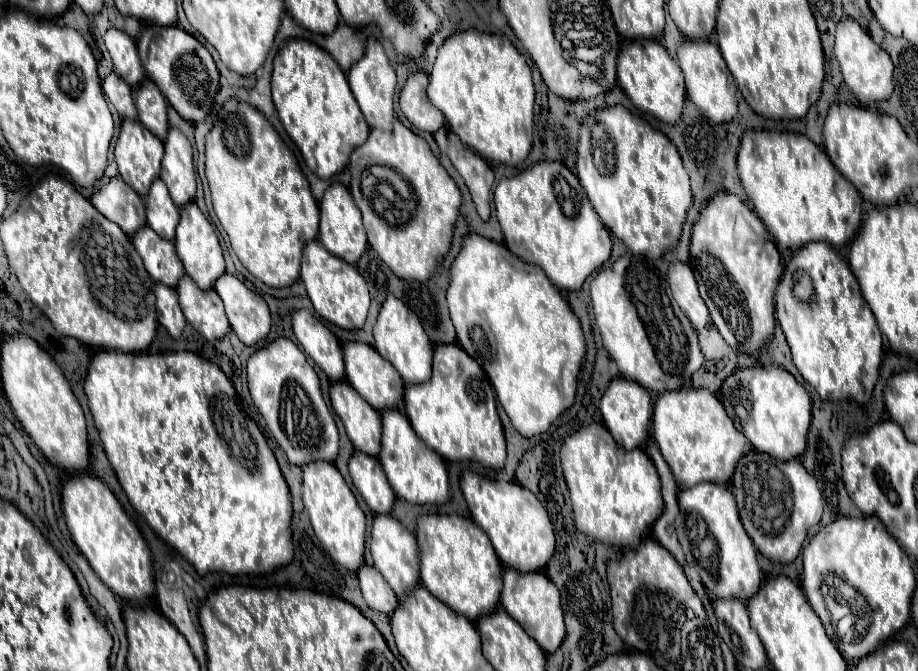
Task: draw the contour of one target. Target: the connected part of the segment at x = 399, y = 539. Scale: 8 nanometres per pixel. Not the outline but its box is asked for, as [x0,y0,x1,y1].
[371,514,419,598]

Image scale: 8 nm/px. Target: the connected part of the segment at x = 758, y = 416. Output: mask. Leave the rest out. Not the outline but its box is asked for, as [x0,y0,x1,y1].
[721,364,811,460]

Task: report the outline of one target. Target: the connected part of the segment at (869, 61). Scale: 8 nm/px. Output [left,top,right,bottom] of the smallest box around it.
[835,18,893,104]

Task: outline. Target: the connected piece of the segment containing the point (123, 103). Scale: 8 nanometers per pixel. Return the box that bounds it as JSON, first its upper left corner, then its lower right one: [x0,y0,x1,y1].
[103,72,137,120]

